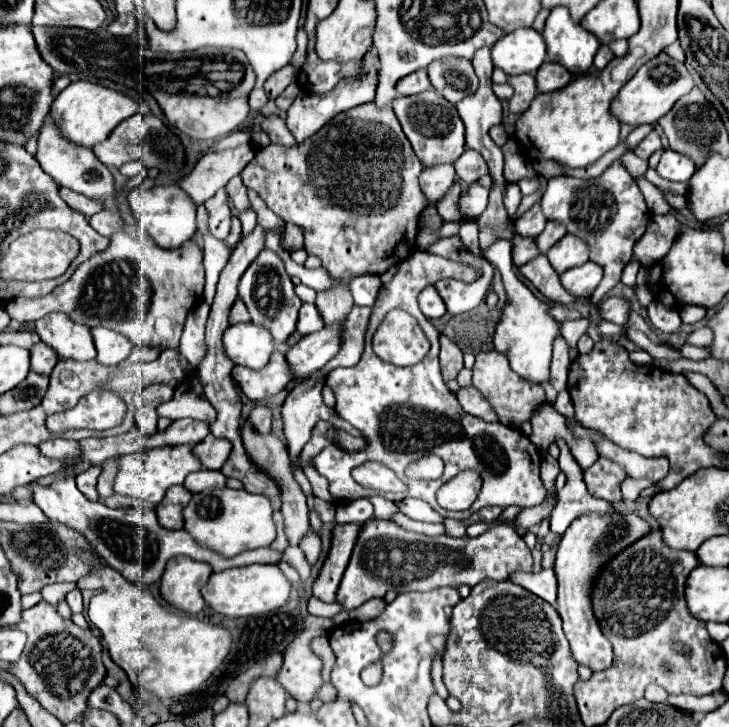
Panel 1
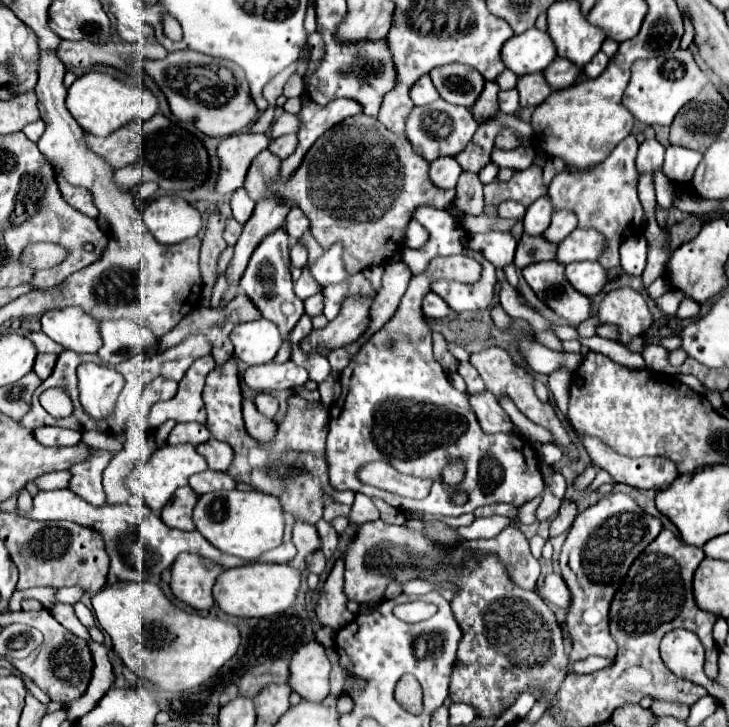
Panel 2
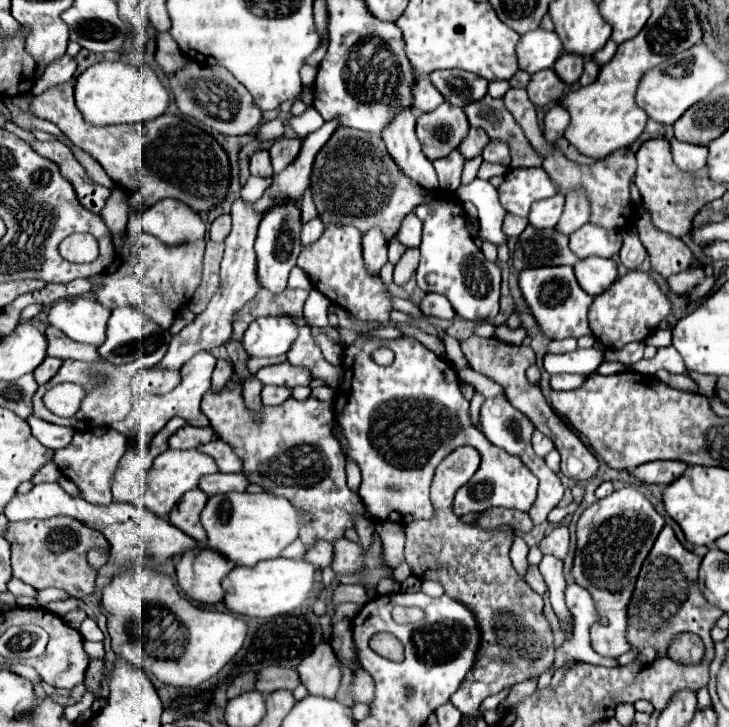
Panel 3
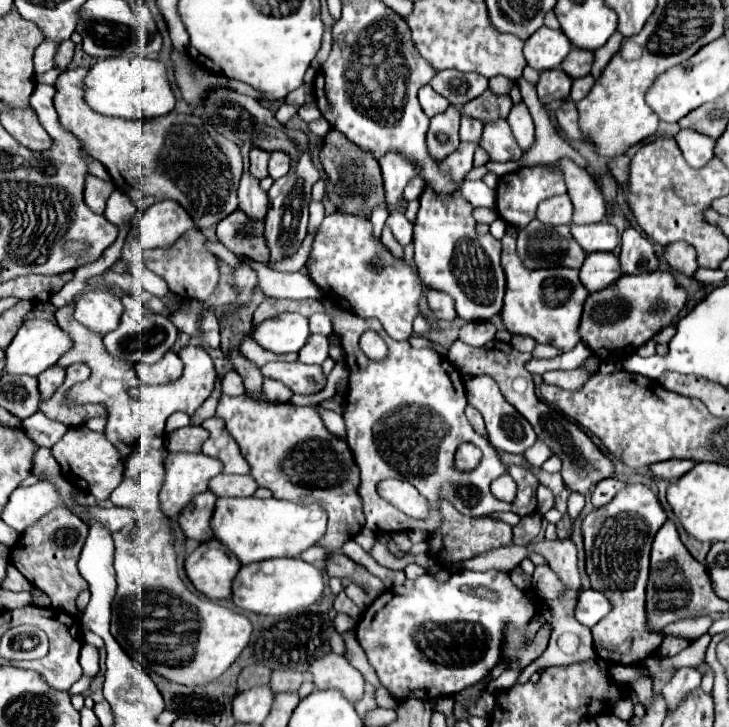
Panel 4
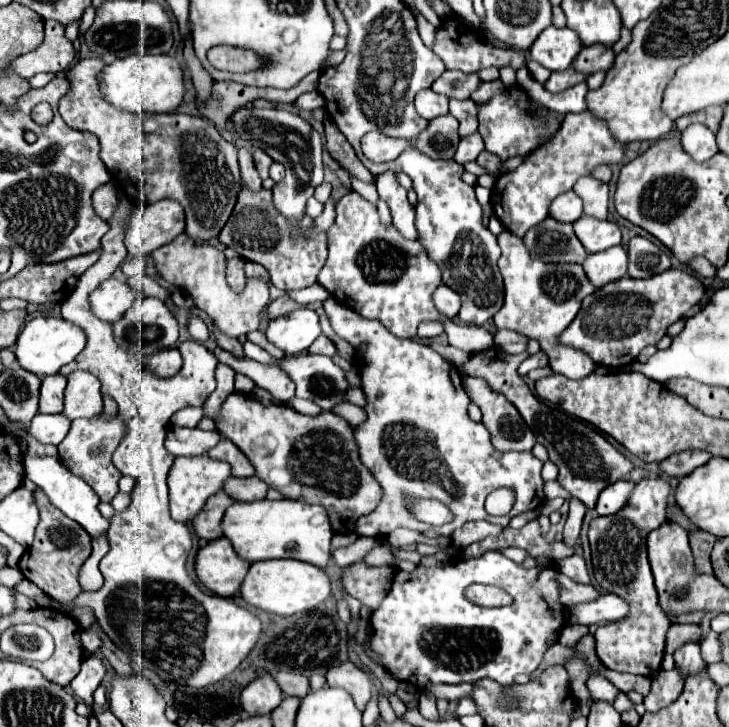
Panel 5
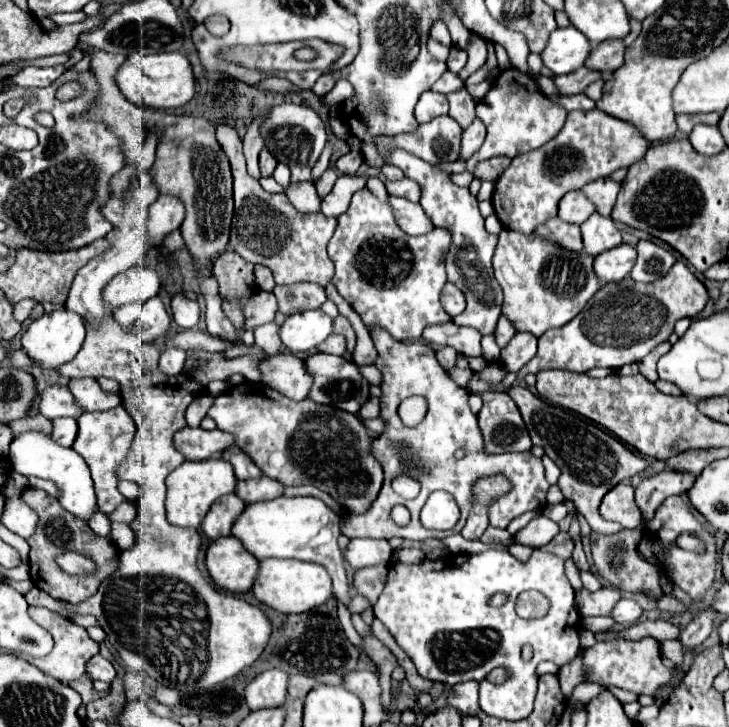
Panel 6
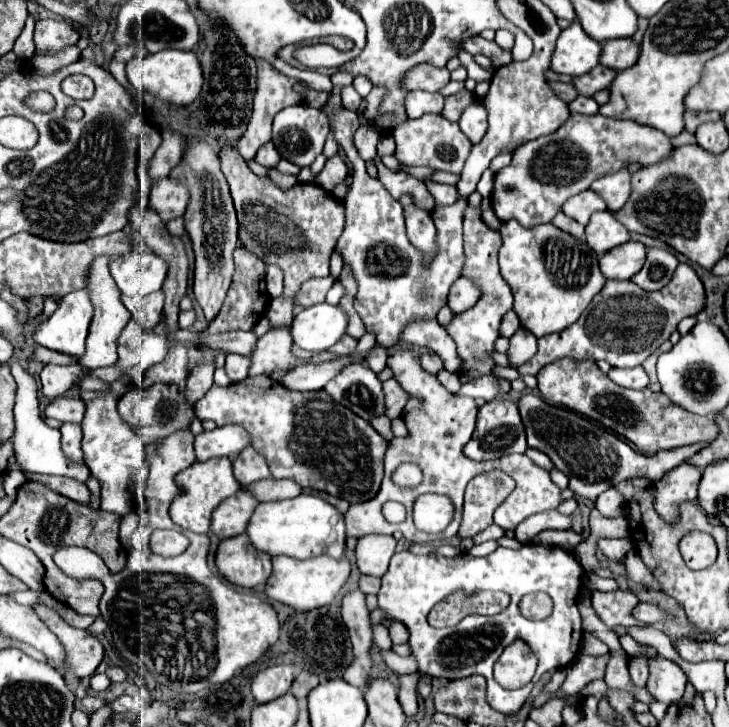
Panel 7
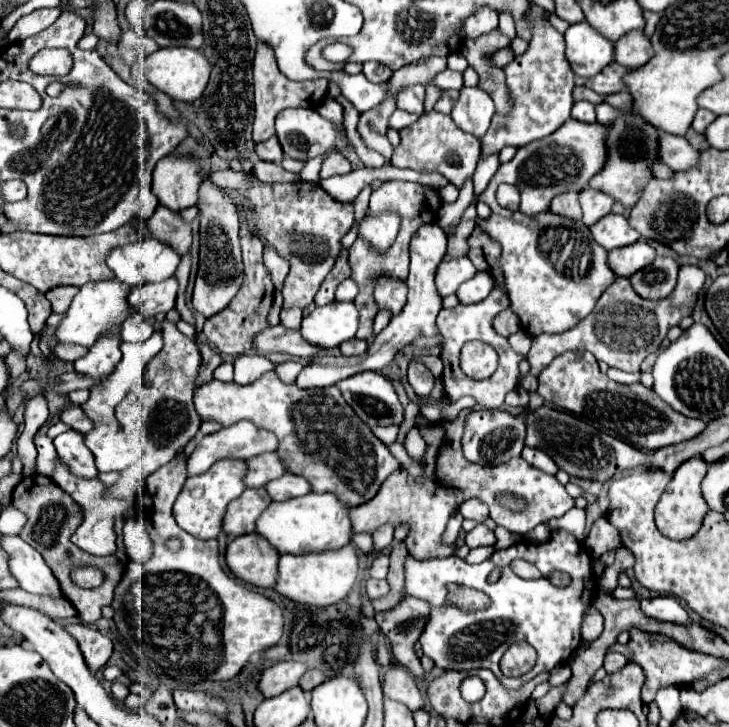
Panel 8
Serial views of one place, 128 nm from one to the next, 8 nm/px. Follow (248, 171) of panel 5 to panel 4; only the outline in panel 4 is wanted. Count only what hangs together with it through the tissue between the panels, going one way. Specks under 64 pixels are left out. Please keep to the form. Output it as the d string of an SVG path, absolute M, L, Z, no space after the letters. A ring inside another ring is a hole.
M244 174L238 188L238 210L242 210L250 220L260 222L268 210L268 194L260 190L258 180L252 174Z

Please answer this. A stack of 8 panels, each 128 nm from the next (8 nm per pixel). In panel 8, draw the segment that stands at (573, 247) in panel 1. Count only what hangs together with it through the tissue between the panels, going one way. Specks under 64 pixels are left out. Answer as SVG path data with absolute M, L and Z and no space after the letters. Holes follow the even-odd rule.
M608 214L600 218L594 226L590 226L590 232L592 238L606 250L622 248L640 240L640 234L620 214Z

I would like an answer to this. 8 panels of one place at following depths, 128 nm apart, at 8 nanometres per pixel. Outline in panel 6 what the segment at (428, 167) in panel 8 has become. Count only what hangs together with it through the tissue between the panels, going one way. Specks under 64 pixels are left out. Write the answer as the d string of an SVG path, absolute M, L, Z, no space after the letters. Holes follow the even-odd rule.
M450 116L434 118L426 124L420 124L412 134L398 134L384 138L386 146L406 150L430 164L456 162L460 152L462 128Z

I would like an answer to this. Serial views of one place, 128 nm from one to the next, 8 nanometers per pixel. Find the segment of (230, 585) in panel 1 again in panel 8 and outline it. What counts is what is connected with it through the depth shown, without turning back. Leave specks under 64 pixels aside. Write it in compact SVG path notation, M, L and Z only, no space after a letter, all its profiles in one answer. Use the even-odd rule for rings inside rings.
M352 544L340 550L326 550L326 552L310 552L304 556L282 554L278 562L278 580L274 590L294 602L312 604L312 606L330 606L340 602L358 576L358 556Z

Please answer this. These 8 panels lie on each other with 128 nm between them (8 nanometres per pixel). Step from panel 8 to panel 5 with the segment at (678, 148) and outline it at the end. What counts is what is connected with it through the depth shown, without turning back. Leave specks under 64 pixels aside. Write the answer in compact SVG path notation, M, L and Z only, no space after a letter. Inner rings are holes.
M590 112L568 114L562 120L558 134L532 152L522 166L512 172L500 174L492 192L492 210L506 230L516 236L524 236L528 228L548 218L548 204L562 192L568 192L580 176L588 176L598 164L620 162L624 156L624 144L616 142L606 124L594 118Z

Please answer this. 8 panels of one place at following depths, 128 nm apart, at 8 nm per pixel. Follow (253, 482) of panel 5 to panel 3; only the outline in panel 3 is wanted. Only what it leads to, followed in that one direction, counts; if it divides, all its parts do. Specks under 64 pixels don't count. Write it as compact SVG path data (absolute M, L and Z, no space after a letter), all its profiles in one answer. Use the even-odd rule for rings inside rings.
M216 472L216 474L202 476L198 488L202 492L206 492L208 496L214 496L214 494L222 494L222 492L244 492L248 484L250 482L248 482L248 478L244 474L222 474L222 472Z

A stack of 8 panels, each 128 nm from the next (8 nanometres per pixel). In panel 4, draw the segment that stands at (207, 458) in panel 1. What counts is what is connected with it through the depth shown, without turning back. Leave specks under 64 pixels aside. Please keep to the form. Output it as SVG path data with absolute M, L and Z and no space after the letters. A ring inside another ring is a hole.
M208 418L202 422L202 426L210 432L210 438L202 446L202 452L212 458L218 458L224 464L224 474L248 474L250 466L240 454L238 444L226 432L224 422L220 418Z

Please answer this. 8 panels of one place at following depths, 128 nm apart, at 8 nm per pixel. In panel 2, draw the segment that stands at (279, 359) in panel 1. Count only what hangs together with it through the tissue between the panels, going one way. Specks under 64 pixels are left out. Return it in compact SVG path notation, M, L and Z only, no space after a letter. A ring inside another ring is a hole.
M292 360L278 364L262 364L262 366L250 366L244 372L244 382L254 390L254 392L276 392L276 390L286 390L292 386L300 386L308 380L308 372Z

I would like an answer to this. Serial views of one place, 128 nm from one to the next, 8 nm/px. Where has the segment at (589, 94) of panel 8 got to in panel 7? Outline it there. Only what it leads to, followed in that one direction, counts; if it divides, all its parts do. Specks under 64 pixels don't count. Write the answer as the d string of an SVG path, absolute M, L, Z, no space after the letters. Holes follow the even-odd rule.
M550 82L550 84L556 90L556 96L560 96L564 102L570 102L572 98L578 96L578 92L572 88L572 84L566 84L566 82Z

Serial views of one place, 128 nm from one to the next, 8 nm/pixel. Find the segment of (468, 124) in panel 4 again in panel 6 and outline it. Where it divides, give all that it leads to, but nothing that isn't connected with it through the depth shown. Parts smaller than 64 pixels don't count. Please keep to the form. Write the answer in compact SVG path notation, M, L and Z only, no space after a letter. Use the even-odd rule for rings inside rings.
M466 88L448 94L448 102L450 102L450 116L462 126L466 128L468 124L472 124L472 120L476 118L476 102L472 100L472 96L466 92Z

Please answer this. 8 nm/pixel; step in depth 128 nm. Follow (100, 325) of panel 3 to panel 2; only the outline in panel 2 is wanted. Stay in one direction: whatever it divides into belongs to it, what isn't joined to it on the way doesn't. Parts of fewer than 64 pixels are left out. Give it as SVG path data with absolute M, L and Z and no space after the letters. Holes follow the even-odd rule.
M76 306L48 310L42 318L42 332L64 350L78 354L94 354L100 348L98 322Z

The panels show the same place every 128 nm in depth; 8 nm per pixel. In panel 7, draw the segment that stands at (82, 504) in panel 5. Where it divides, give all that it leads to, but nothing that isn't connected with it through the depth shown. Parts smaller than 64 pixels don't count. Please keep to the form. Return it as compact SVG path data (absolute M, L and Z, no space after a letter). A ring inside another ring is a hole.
M16 358L12 360L12 376L16 378L18 392L16 392L16 406L14 406L14 420L16 430L10 438L14 448L14 458L22 472L36 472L36 474L52 474L52 476L68 476L76 482L86 484L90 478L90 470L82 464L76 464L72 460L66 460L62 448L60 448L60 432L56 428L50 428L44 424L40 416L40 402L38 402L38 384L32 374L28 374L22 366L16 364Z

